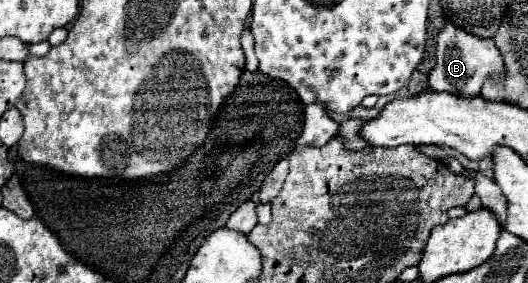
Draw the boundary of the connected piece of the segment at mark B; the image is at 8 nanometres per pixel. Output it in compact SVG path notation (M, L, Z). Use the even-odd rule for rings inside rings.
M446 23L436 43L436 67L428 75L428 85L432 91L448 91L458 97L476 97L486 79L504 79L504 59L494 45L494 39L482 39L468 35L466 31Z

